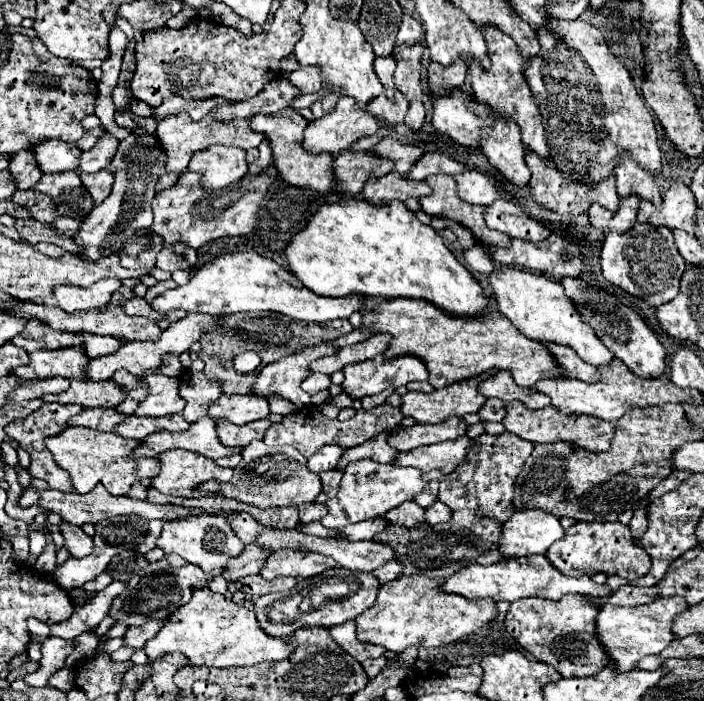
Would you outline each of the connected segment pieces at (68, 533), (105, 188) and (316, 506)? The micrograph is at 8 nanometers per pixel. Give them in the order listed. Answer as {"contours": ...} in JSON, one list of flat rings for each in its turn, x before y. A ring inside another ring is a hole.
{"contours":[[[62,523,60,525,60,531,64,535,64,545,68,547,70,555,76,557,76,559,82,559,82,557,88,557,92,553,92,537,88,537,80,527,76,525,70,525,70,523]],[[98,171,98,173,90,173,90,175,80,175,84,187,88,189,88,193,92,195,94,199,94,205,102,203,108,195,110,195,110,189,112,189,112,183,114,183,114,175,108,173,108,171]],[[306,503,306,505,298,507,298,511,300,511,298,525,310,525,314,521,320,521,326,515,326,505,324,503]]]}

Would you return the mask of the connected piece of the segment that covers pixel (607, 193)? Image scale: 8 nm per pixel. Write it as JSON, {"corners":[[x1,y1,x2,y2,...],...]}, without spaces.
{"corners":[[526,153,526,165,530,167,530,173,532,173,532,179,530,179,530,193,534,197,536,203,540,203,542,207,554,211,554,213,560,213,560,215,580,215,580,213,586,213,588,207,592,203,598,203,602,207,606,207,608,211,616,211,618,209,618,203,620,203,620,197,616,193,616,185,614,185,614,175,610,175,608,179,604,179,602,183,598,185,584,185,584,183,576,183,568,177,564,177,550,161,550,167,542,165,542,159,534,153]]}

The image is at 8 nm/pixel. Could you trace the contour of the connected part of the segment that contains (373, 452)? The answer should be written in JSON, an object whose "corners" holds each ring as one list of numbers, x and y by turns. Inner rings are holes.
{"corners":[[386,431,384,435,376,435,376,437,370,439,368,443,362,443,362,445,358,445,358,447,346,449,336,469,342,471,348,463,360,461,360,459,376,459,378,463,392,463,398,451,394,451,394,449,386,443,388,435,390,435,390,431]]}

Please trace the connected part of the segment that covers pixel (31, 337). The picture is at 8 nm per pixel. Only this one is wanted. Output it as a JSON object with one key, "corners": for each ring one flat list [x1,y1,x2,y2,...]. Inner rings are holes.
{"corners":[[28,321,24,331,12,339,16,347,24,347,28,353,38,349,66,349,66,347,78,347,82,341,80,335,74,333,60,333,52,331,48,325,38,321]]}

